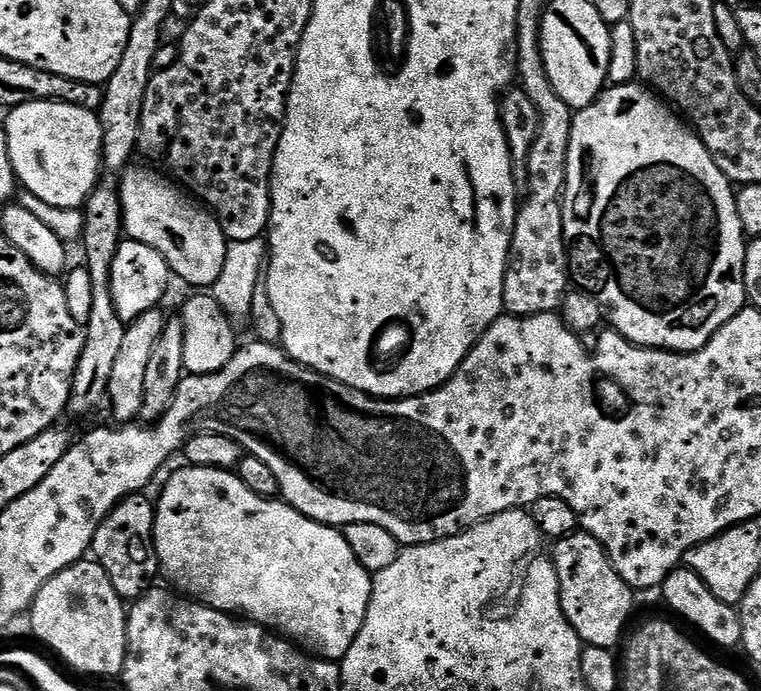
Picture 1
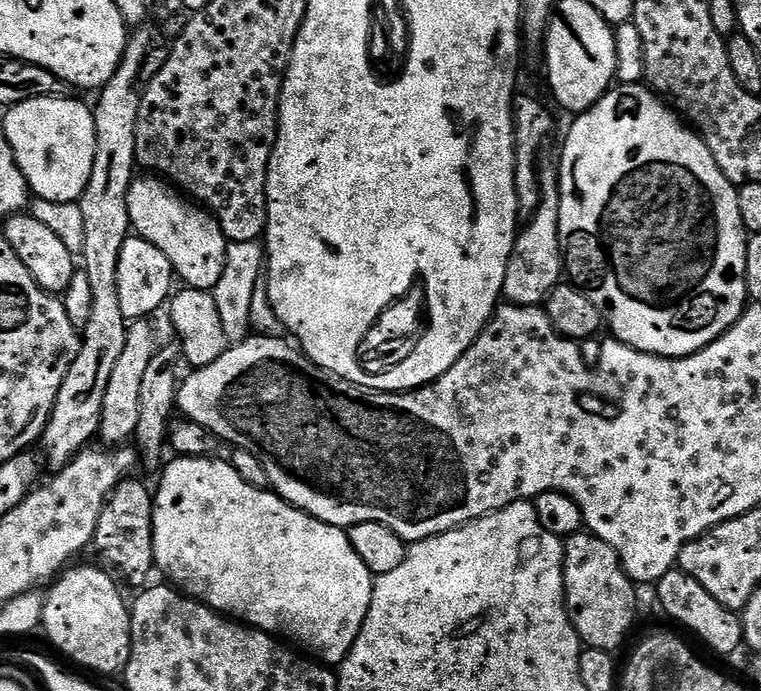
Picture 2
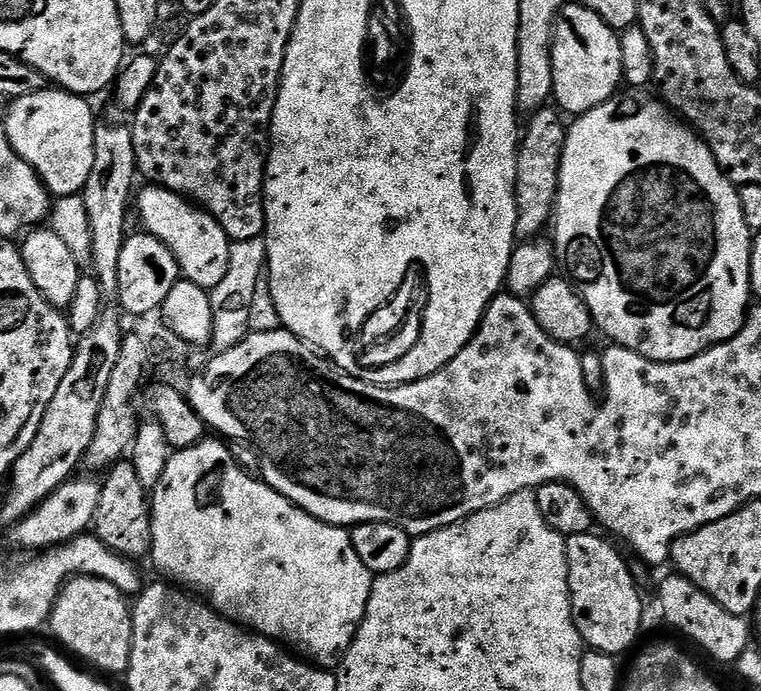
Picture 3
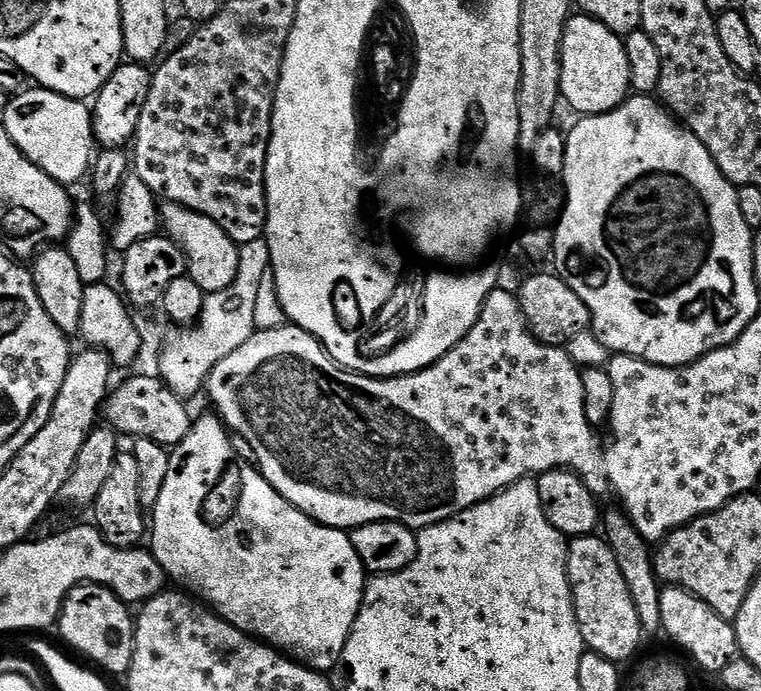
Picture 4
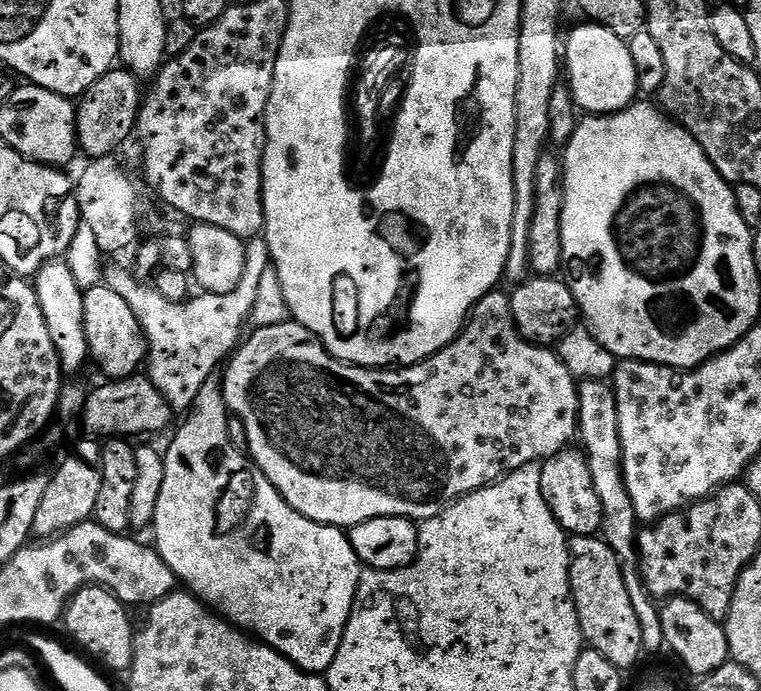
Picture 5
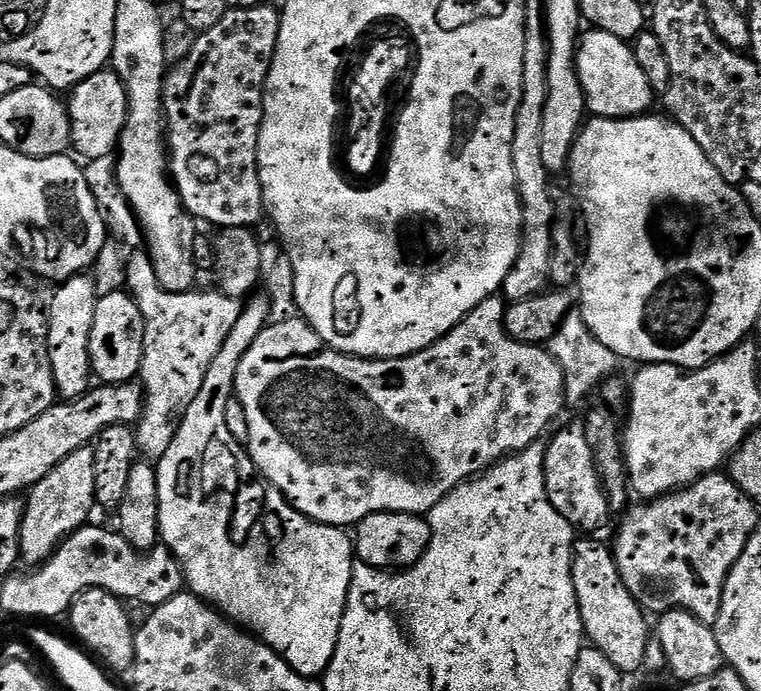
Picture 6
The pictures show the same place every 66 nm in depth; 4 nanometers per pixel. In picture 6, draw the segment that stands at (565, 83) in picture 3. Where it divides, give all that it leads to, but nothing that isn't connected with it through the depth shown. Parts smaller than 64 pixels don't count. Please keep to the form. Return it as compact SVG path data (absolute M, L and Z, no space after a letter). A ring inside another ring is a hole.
M588 30L581 35L576 50L576 69L582 82L584 103L593 117L606 120L626 120L629 116L642 116L654 99L650 82L634 58L632 44L614 38L614 34Z

